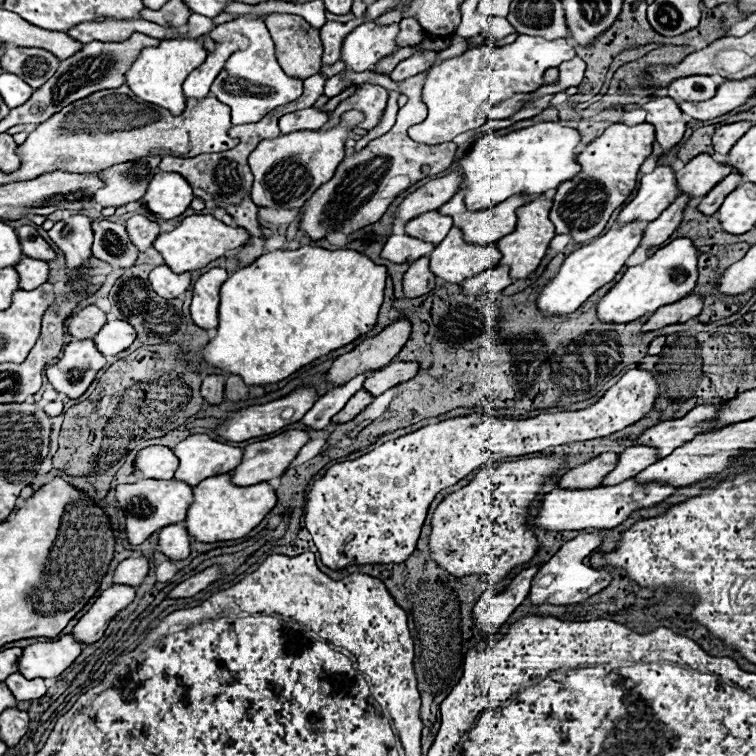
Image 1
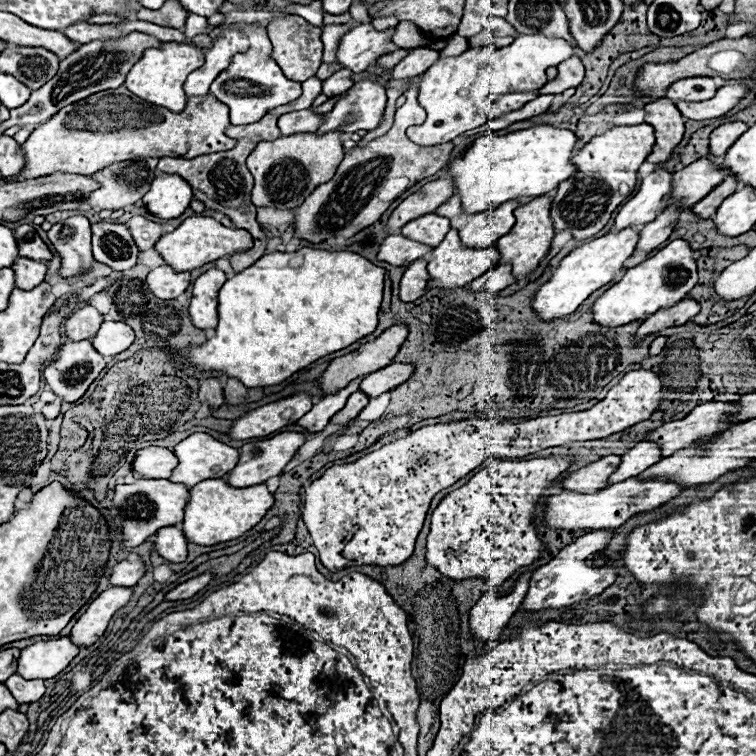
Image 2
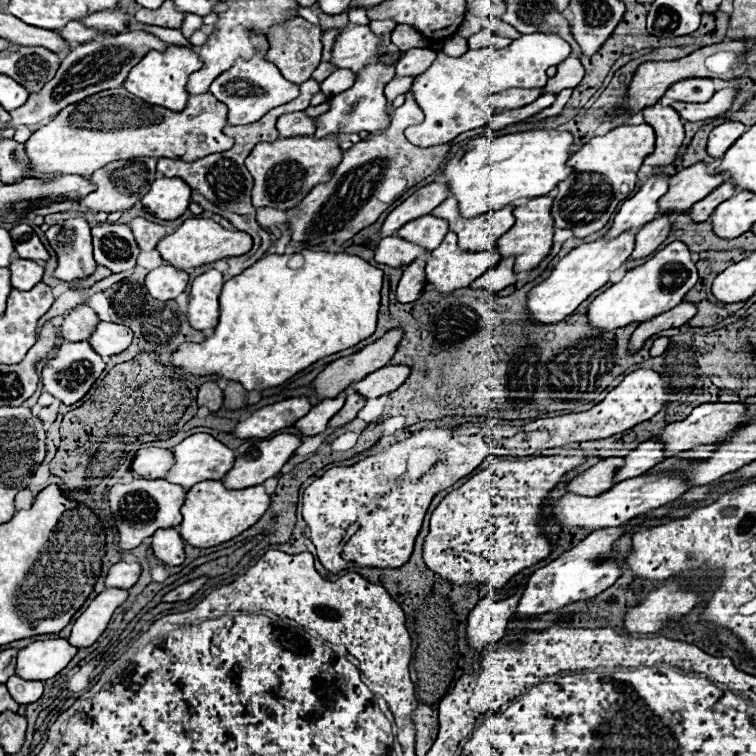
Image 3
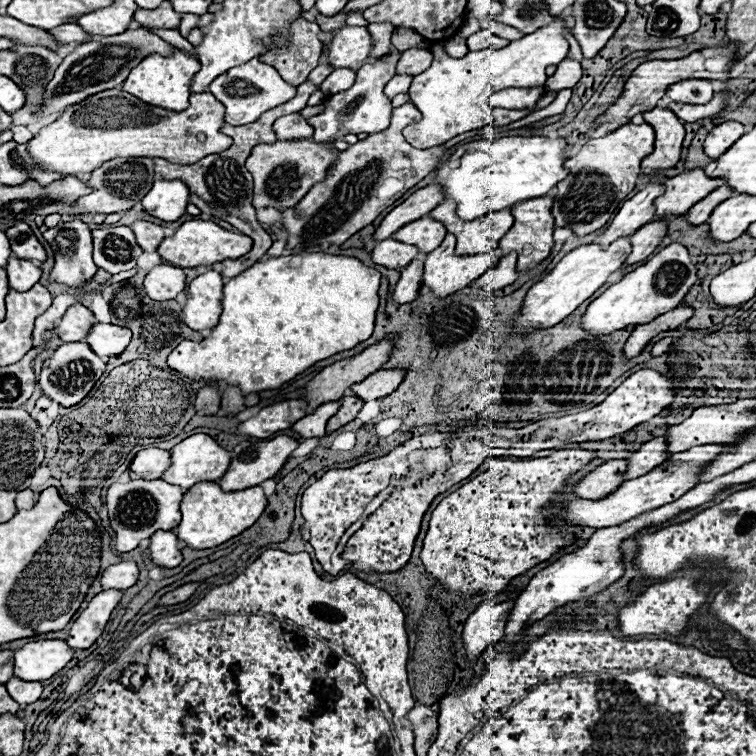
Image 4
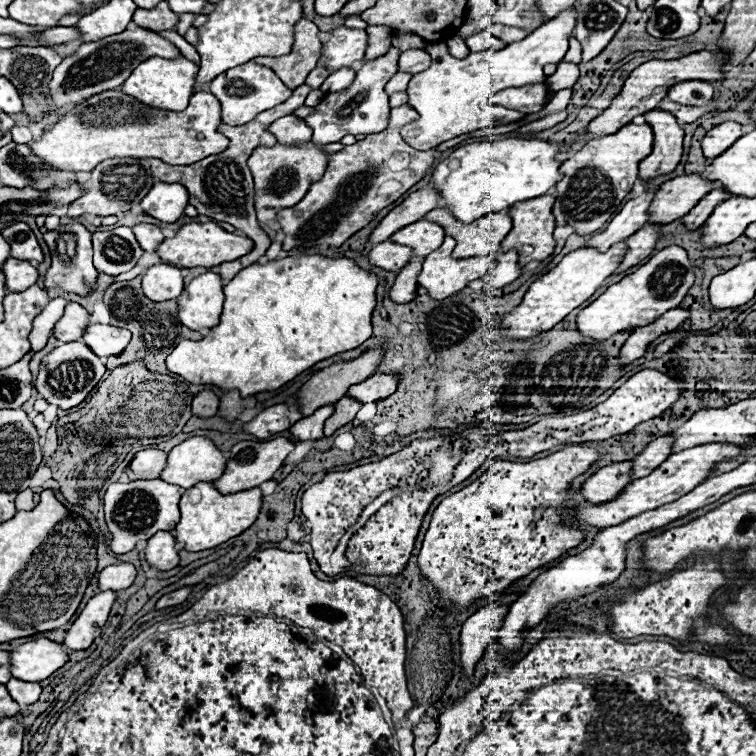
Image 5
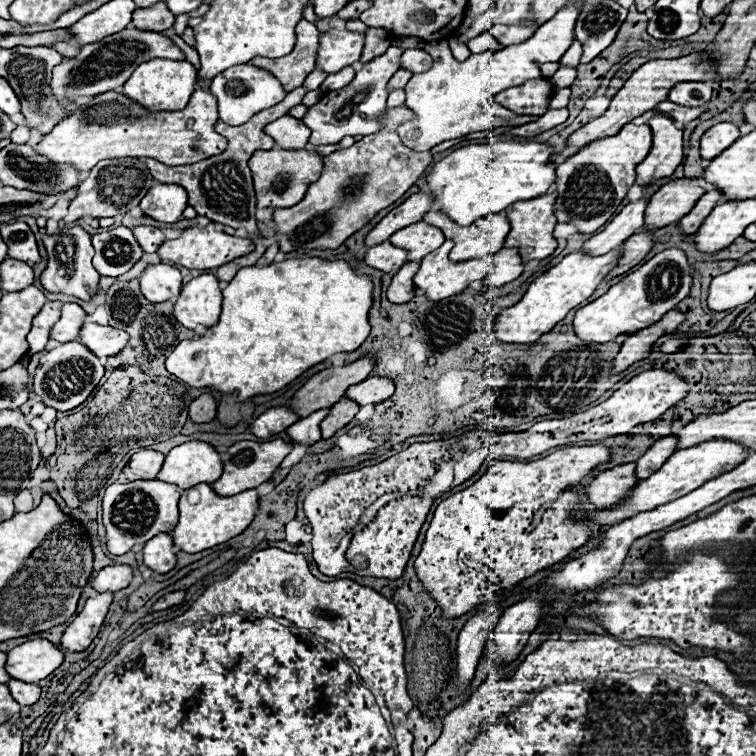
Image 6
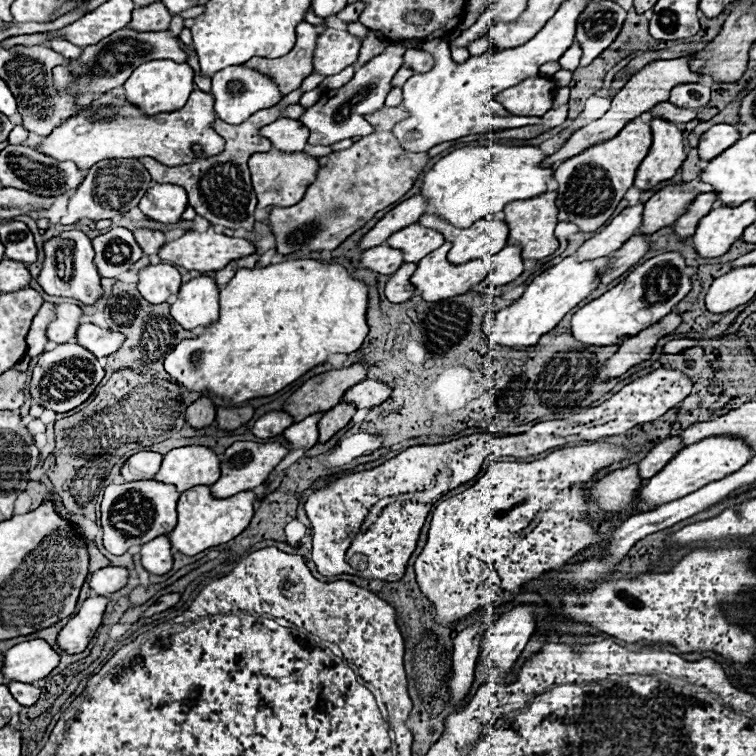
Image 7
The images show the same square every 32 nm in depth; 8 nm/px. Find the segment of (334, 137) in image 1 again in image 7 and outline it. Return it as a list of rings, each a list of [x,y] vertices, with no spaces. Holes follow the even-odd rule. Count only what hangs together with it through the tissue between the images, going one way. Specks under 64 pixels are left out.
[[[272,148],[270,152],[256,152],[248,160],[248,168],[252,174],[252,184],[254,192],[258,196],[258,206],[292,206],[302,200],[308,184],[312,184],[318,176],[320,164],[318,158],[308,156],[304,152],[280,152]]]

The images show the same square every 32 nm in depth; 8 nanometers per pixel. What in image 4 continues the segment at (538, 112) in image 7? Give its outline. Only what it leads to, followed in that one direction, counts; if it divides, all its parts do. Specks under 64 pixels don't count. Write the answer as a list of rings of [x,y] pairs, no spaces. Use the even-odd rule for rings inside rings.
[[[512,88],[490,96],[490,102],[500,108],[510,110],[524,110],[532,108],[544,96],[544,88]]]

